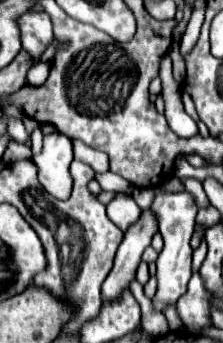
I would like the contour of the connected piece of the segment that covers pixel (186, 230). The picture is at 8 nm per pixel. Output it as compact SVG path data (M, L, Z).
M162 185L154 189L154 201L150 205L150 211L154 213L158 221L158 231L162 233L164 247L156 259L156 277L158 277L158 291L152 299L154 307L162 311L166 305L172 305L178 301L180 295L184 295L184 287L188 285L188 275L192 275L192 247L190 247L190 237L194 233L194 219L198 213L198 207L194 205L194 199L190 193L180 191L180 193L170 193L164 191Z

